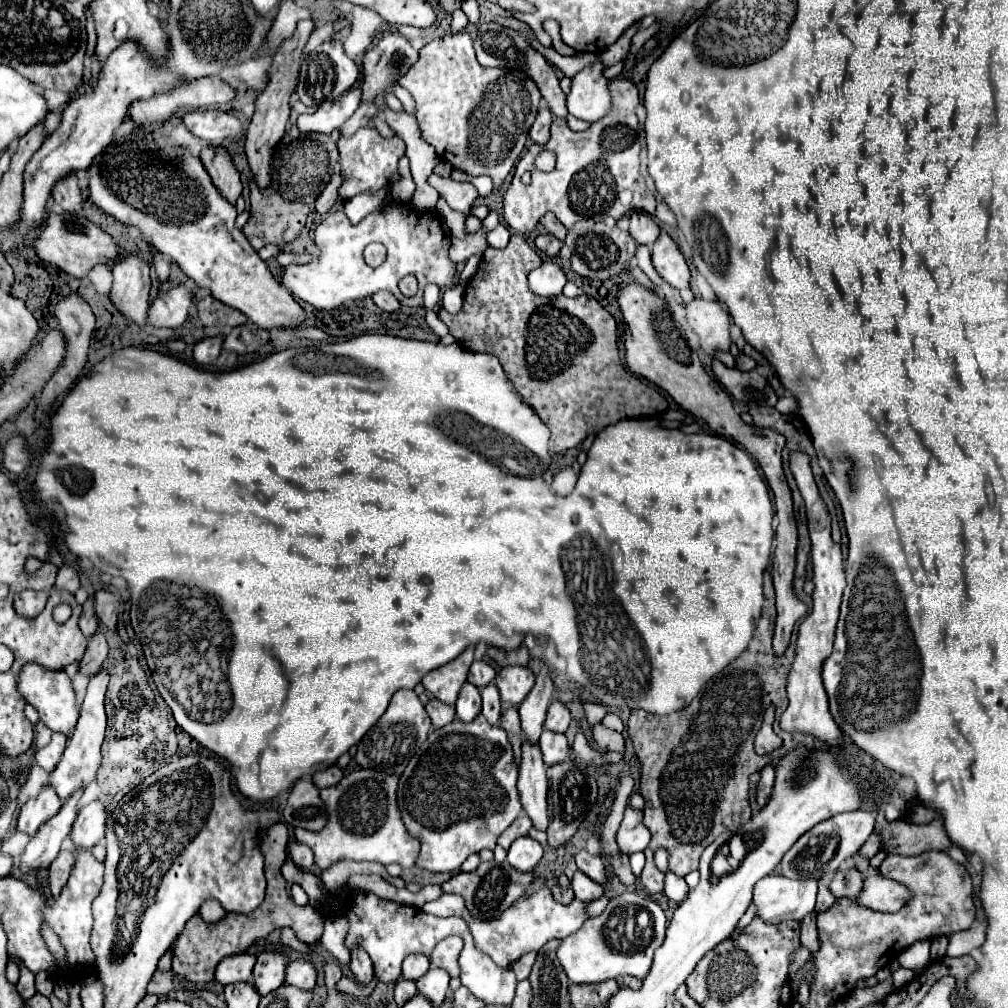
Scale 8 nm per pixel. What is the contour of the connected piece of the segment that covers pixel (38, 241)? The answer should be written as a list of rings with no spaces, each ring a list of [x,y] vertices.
[[[69,212],[47,214],[47,218],[39,228],[37,238],[33,240],[33,250],[39,260],[49,262],[75,278],[83,278],[87,270],[91,270],[95,264],[113,264],[119,254],[119,248],[109,234],[105,234],[99,226],[89,222],[87,218]]]

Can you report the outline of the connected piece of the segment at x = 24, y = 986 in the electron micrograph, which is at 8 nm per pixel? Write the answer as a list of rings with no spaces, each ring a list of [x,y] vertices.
[[[11,958],[17,966],[19,966],[19,970],[21,970],[21,978],[19,978],[19,982],[17,982],[17,990],[19,990],[19,994],[27,1000],[27,998],[31,998],[31,996],[35,996],[37,994],[37,990],[35,990],[35,984],[33,984],[33,980],[35,980],[35,974],[33,972],[29,972],[25,966],[23,966],[23,960],[19,960],[19,958]]]

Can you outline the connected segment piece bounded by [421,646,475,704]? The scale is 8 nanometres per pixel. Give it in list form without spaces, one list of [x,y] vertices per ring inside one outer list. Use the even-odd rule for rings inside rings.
[[[467,646],[449,664],[443,664],[443,666],[427,672],[421,680],[425,690],[429,690],[441,702],[455,704],[457,694],[459,694],[463,682],[467,680],[467,672],[469,672],[469,666],[473,662],[473,650],[475,650],[475,646]]]

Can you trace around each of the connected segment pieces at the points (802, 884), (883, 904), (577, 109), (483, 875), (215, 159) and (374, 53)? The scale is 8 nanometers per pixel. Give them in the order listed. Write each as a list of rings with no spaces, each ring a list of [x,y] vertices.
[[[779,874],[761,878],[753,889],[757,916],[771,924],[791,918],[801,922],[809,912],[815,910],[815,896],[815,880],[791,880]]]
[[[871,872],[871,876],[865,878],[865,886],[857,902],[871,910],[897,912],[911,900],[911,896],[913,894],[905,884],[885,878],[877,872]]]
[[[589,66],[575,74],[567,96],[569,114],[585,122],[595,122],[607,112],[609,104],[607,78],[601,74],[601,66]]]
[[[495,860],[491,862],[481,862],[481,868],[475,872],[461,872],[457,876],[453,876],[451,880],[447,880],[441,888],[443,892],[455,892],[461,894],[465,898],[467,908],[471,910],[471,914],[475,914],[475,918],[495,918],[499,916],[505,908],[509,908],[515,900],[519,900],[527,886],[533,882],[535,872],[521,872],[517,868],[513,868],[509,862],[497,864]]]
[[[205,146],[201,150],[199,158],[203,160],[203,164],[205,164],[211,180],[219,188],[219,192],[231,204],[235,204],[237,196],[241,194],[241,178],[239,178],[239,172],[237,172],[227,148],[223,148],[223,146]]]
[[[397,32],[383,36],[363,56],[363,100],[379,98],[399,74],[405,74],[417,62],[417,50]]]

